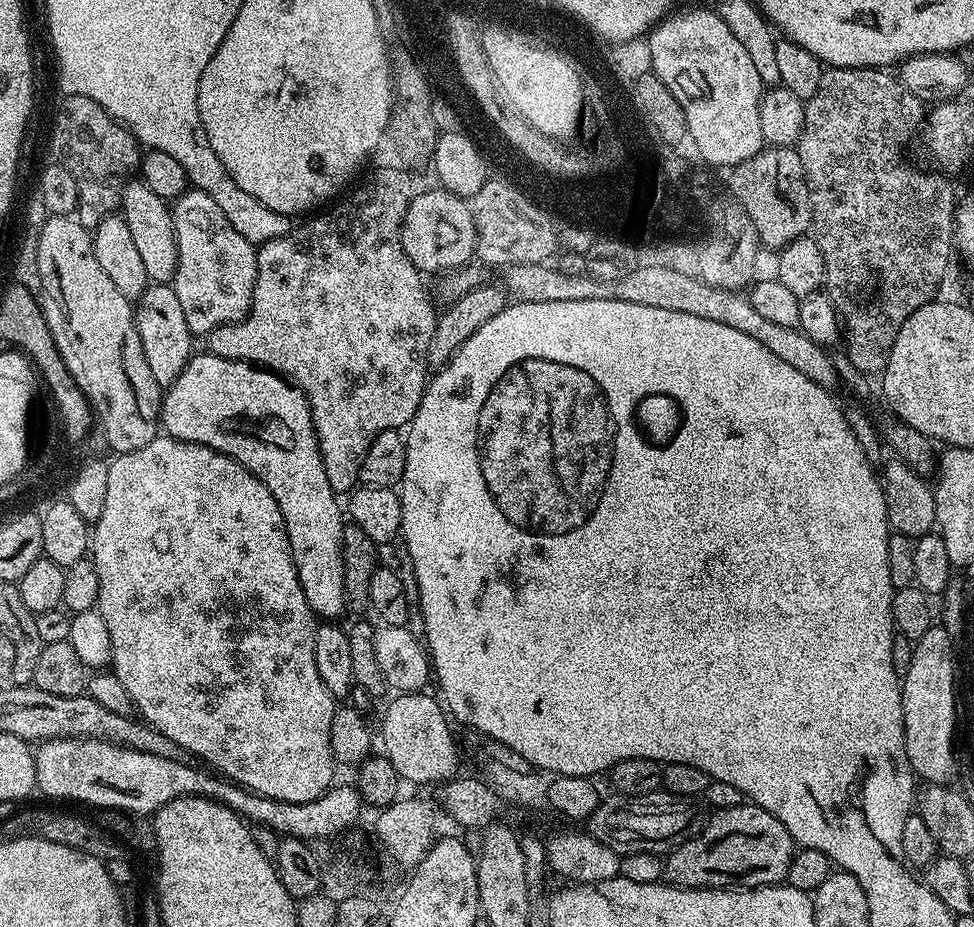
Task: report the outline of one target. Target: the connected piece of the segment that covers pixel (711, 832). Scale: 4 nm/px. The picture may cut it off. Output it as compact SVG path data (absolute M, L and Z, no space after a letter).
M745 802L733 808L713 811L698 835L667 853L663 879L677 888L766 888L770 884L781 883L787 877L793 855L794 841L786 826L782 826L774 814L754 803Z

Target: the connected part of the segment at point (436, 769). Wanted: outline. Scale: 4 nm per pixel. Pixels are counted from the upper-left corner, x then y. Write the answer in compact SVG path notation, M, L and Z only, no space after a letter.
M427 691L402 692L391 697L393 700L384 712L384 725L380 728L384 735L382 752L393 764L401 781L439 786L457 775L460 752L456 749L456 736L448 725L449 713L435 695L428 695Z

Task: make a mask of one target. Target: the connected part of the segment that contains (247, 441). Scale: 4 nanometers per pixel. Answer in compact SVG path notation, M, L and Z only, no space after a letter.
M211 354L193 355L188 361L186 367L182 370L182 374L178 374L178 378L174 383L167 385L164 396L164 405L160 408L160 420L164 423L163 431L167 435L174 437L176 440L185 440L191 444L201 444L207 448L213 448L215 452L226 454L234 462L238 462L246 470L250 470L250 474L254 474L266 486L266 490L270 490L270 494L274 494L274 498L278 502L278 510L282 510L282 518L286 522L286 534L290 542L290 550L294 558L294 566L298 570L298 578L302 586L302 594L306 594L306 602L310 606L310 610L325 621L332 622L336 616L345 615L346 605L344 603L344 571L342 570L342 534L346 523L345 517L342 515L342 504L338 501L338 493L330 486L330 481L326 479L326 466L322 462L322 454L318 446L318 438L314 430L314 422L312 421L312 411L308 405L308 400L304 397L304 391L296 387L295 384L289 384L282 376L268 371L267 368L261 368L255 364L249 364L246 360L231 360L230 358L222 358Z

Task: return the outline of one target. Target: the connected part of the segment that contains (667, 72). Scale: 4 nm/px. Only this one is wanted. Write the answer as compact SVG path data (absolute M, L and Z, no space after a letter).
M684 8L665 16L651 35L651 57L655 59L654 74L662 80L662 86L678 98L678 106L682 106L682 114L686 114L687 137L698 146L703 163L731 170L766 147L759 118L759 104L766 87L758 78L757 68L745 47L734 38L718 12L708 8Z

